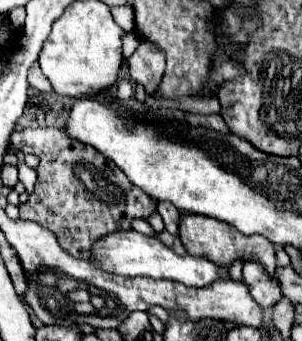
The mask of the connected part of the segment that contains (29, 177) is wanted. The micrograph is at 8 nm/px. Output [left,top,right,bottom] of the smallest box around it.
[17,163,37,193]

